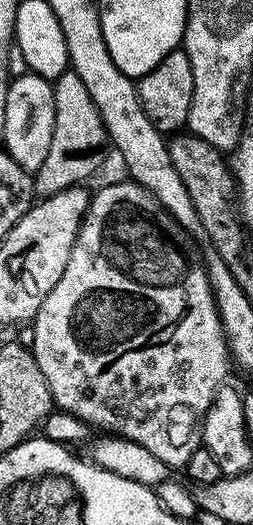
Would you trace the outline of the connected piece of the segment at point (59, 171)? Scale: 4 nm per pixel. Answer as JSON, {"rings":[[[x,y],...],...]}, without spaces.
{"rings":[[[66,70],[51,83],[53,89],[53,141],[49,141],[49,153],[45,161],[33,172],[35,194],[39,199],[48,199],[50,195],[61,193],[70,187],[86,184],[87,178],[103,163],[109,152],[107,130],[89,97],[89,88],[77,77],[73,70]]]}

